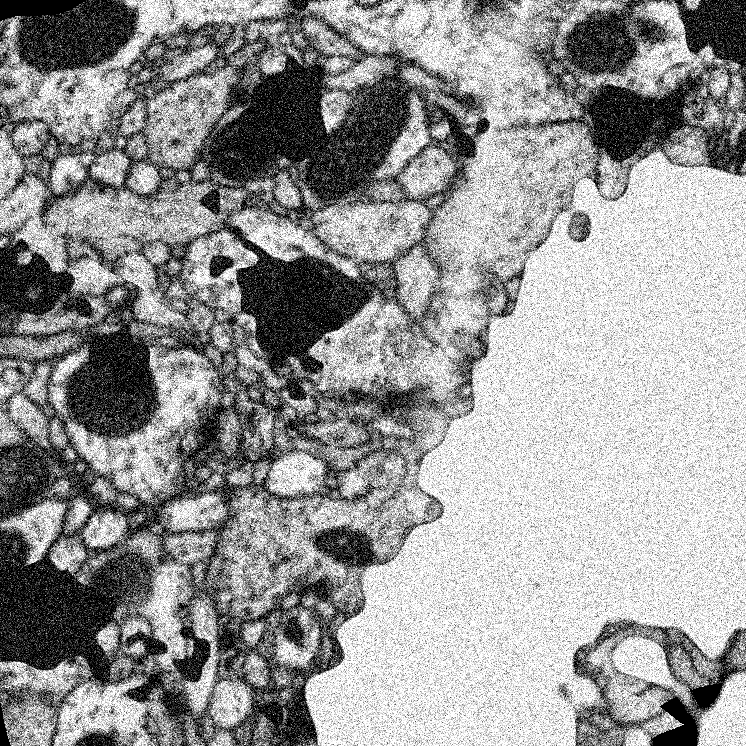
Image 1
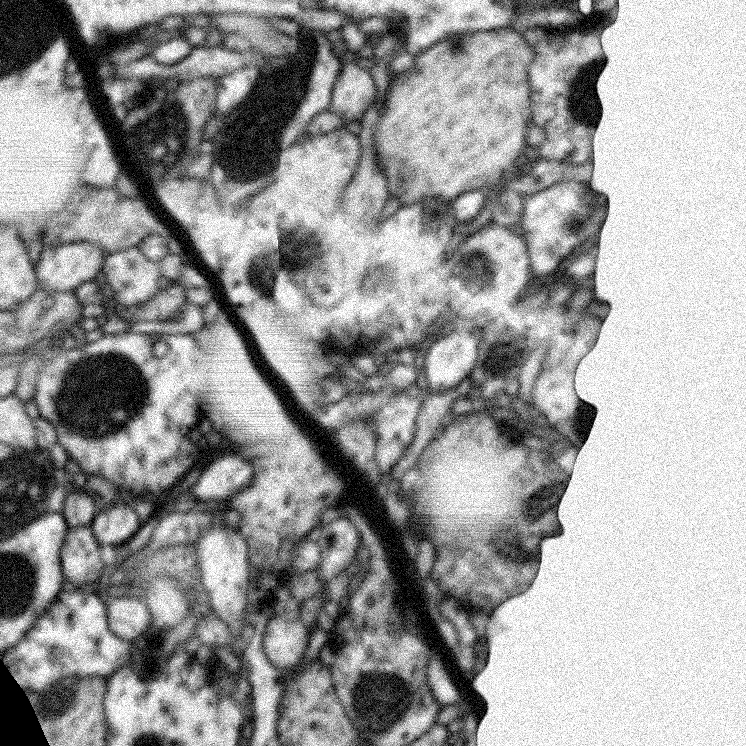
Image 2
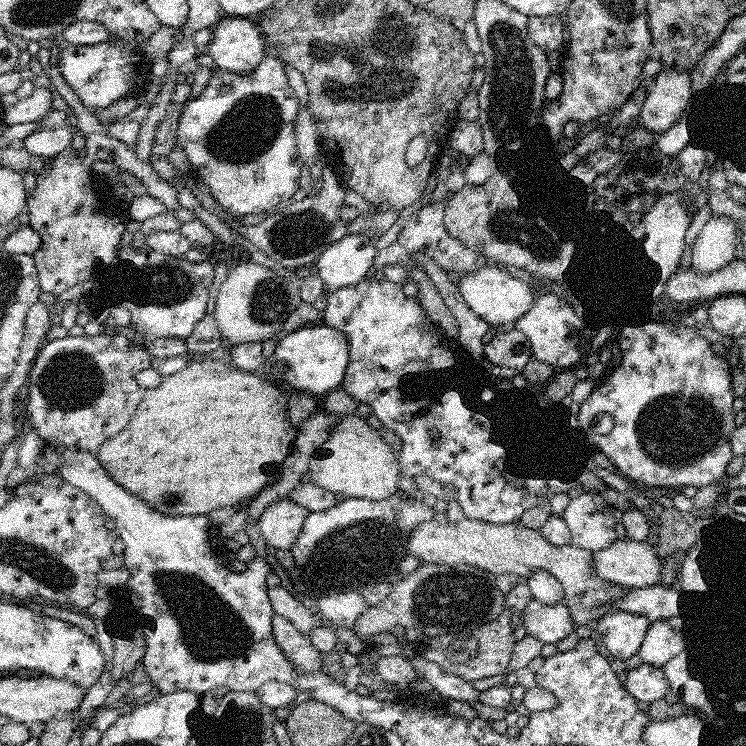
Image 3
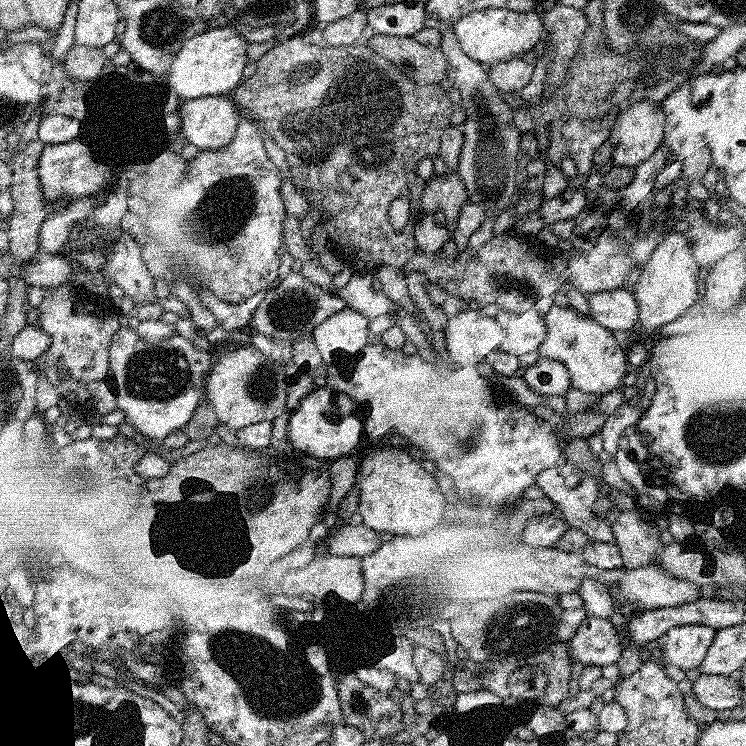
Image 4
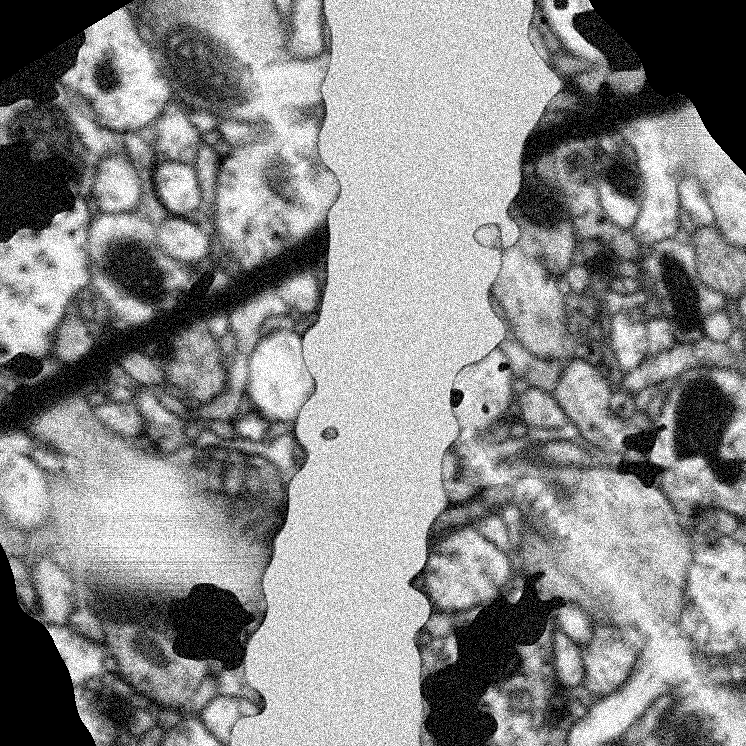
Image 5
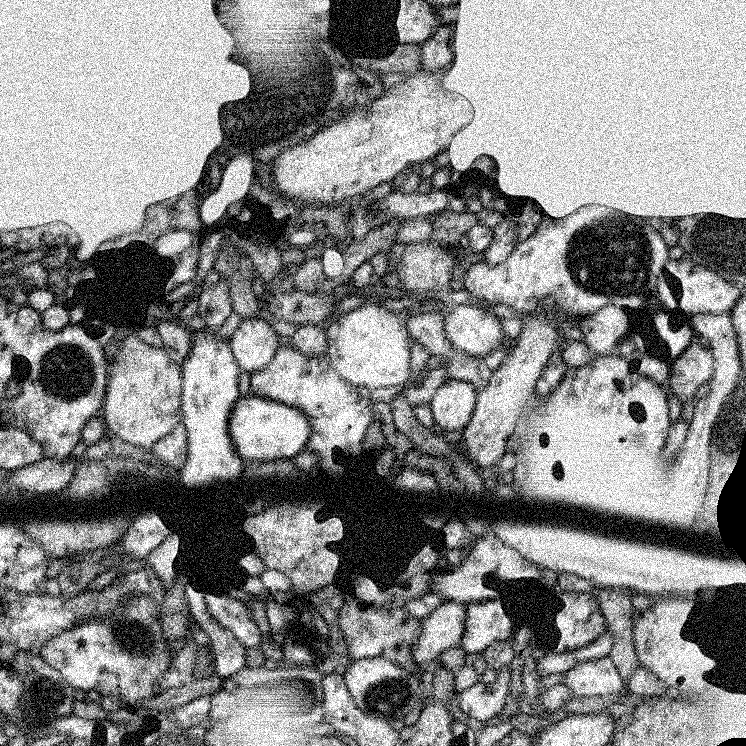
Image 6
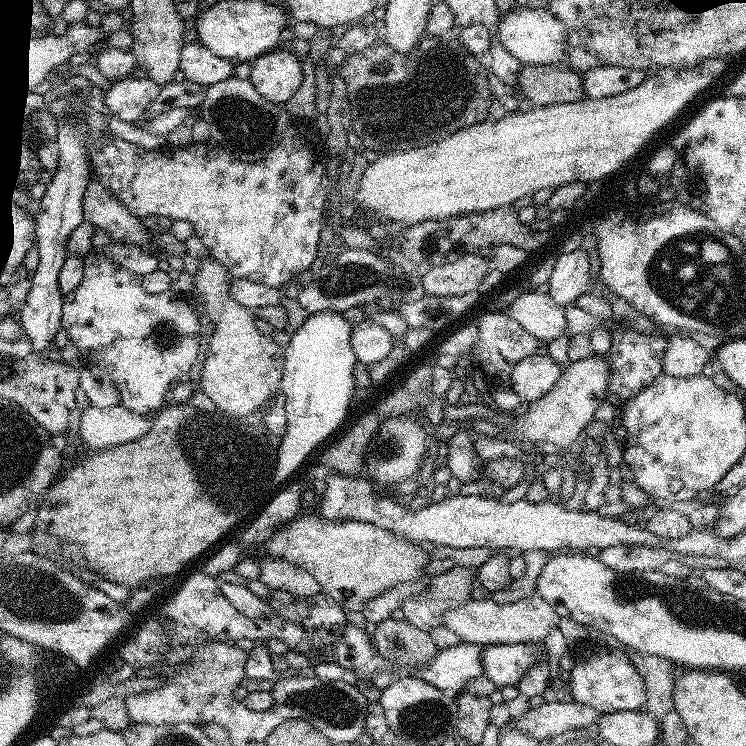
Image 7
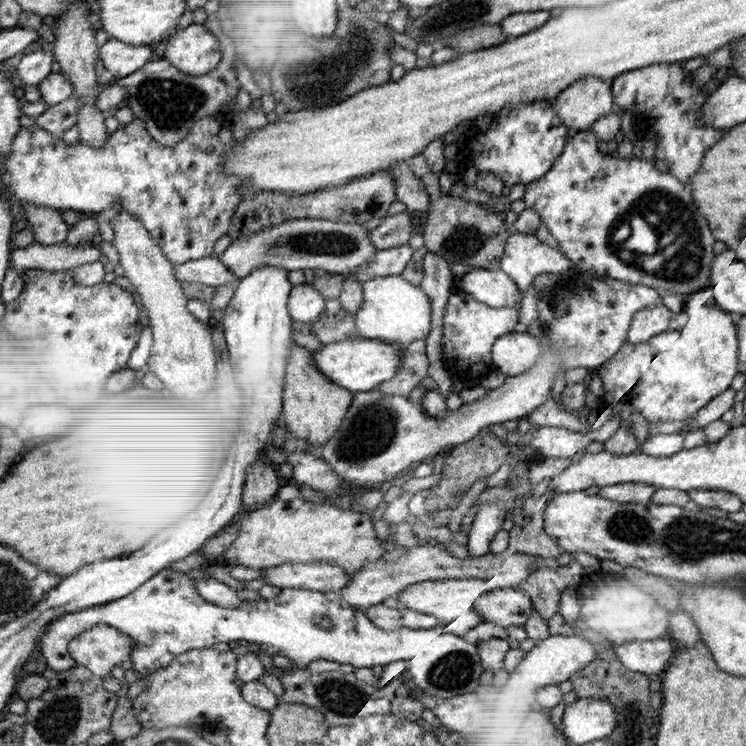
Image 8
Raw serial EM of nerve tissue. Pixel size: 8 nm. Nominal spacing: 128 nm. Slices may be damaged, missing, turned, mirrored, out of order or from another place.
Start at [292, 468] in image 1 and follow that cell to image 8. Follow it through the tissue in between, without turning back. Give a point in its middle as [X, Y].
[393, 311]

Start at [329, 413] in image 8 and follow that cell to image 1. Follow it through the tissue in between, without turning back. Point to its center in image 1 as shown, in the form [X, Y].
[379, 231]

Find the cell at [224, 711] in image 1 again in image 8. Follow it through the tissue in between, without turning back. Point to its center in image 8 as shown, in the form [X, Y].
[588, 100]

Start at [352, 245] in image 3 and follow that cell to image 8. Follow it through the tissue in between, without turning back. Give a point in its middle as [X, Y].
[306, 303]

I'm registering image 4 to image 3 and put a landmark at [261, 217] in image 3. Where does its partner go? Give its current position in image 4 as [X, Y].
[254, 294]

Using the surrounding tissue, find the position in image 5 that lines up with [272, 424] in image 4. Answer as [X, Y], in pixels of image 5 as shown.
[477, 525]

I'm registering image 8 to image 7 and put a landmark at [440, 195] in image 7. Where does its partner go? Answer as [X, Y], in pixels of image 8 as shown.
[362, 154]

